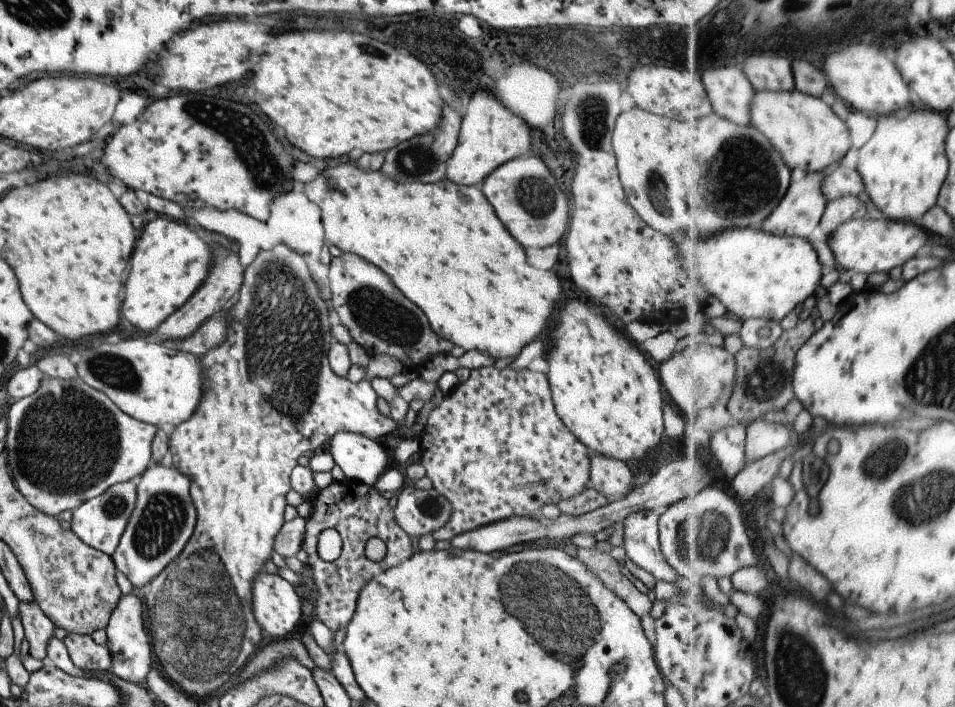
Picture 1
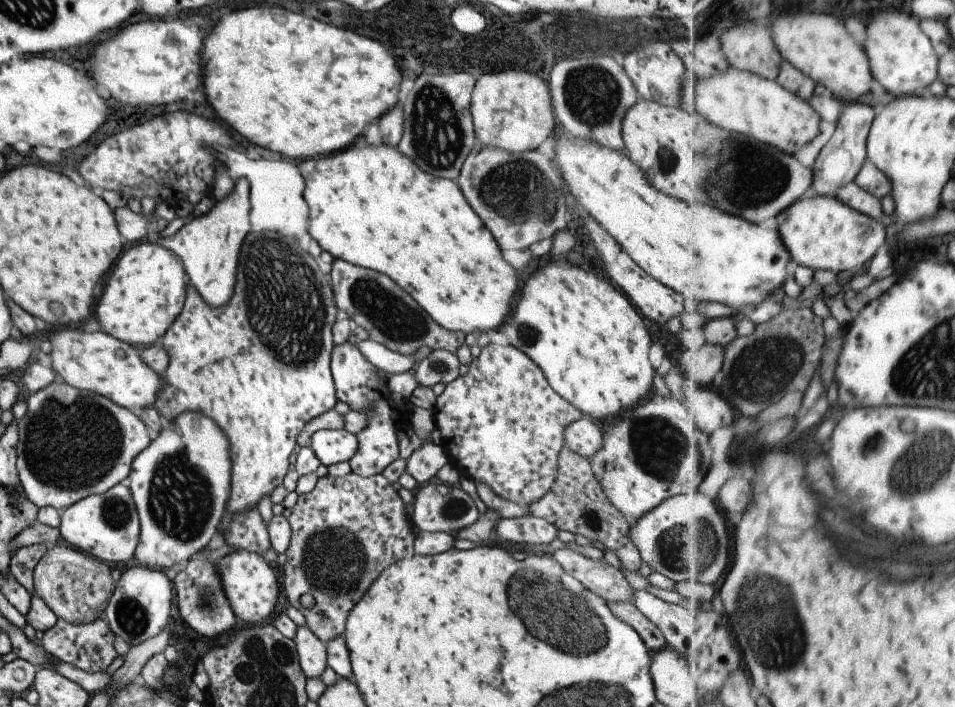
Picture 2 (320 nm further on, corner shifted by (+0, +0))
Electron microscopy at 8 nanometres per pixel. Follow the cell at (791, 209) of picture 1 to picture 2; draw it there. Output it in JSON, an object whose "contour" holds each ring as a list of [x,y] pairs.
{"contour":[[[861,102],[847,103],[841,114],[836,131],[828,143],[821,149],[814,164],[815,181],[811,192],[819,195],[837,197],[839,190],[847,184],[856,181],[856,177],[869,162],[868,139],[876,120],[877,108]]]}

